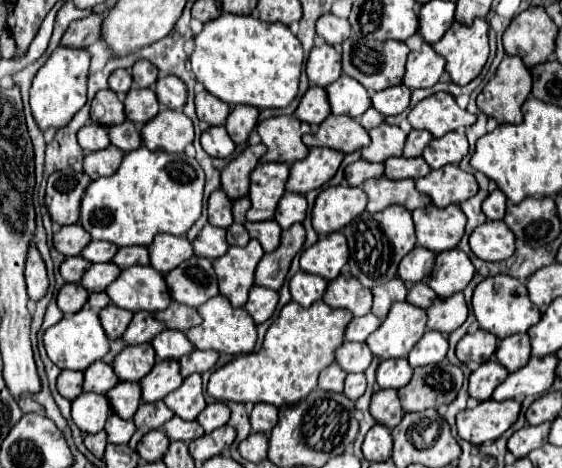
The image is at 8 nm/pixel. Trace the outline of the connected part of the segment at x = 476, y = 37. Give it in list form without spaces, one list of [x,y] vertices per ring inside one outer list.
[[[475,19],[473,25],[453,23],[433,45],[433,49],[445,57],[445,71],[453,83],[467,85],[481,73],[489,55],[487,31],[489,23],[485,19]]]

